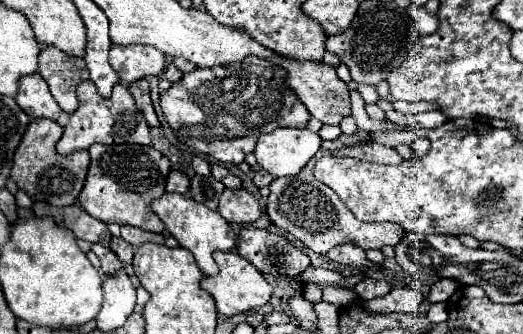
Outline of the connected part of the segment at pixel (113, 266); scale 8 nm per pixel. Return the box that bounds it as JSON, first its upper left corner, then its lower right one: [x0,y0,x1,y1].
[91,244,123,276]

